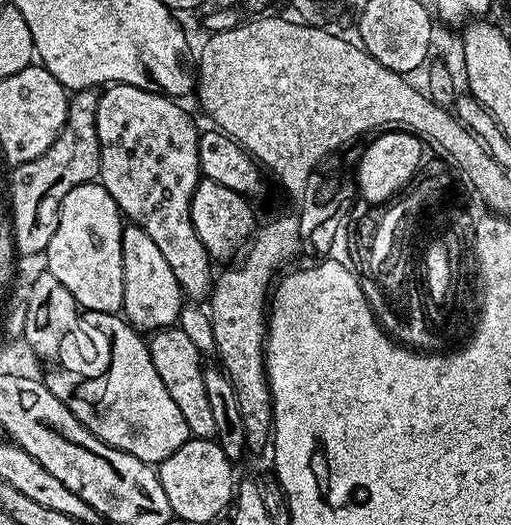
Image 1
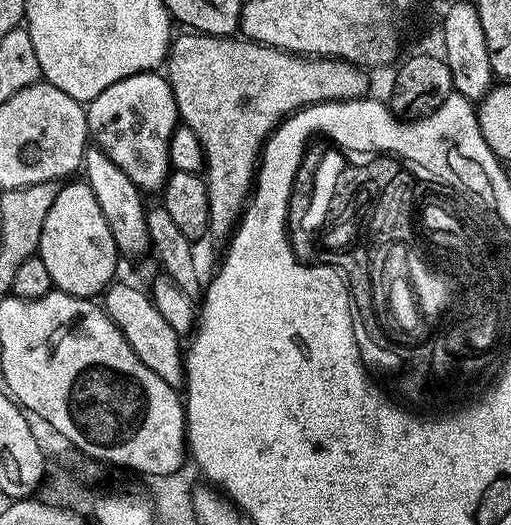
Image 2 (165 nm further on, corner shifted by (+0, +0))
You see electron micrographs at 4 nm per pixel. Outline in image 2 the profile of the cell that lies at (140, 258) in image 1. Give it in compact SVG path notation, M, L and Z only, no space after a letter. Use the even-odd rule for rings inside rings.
M95 146L85 148L82 172L88 175L85 176L86 183L90 186L90 190L94 190L94 198L98 198L98 206L102 206L102 214L106 218L106 226L110 226L110 234L116 243L117 253L121 257L149 255L152 244L150 234L147 233L146 211L140 210L136 220L119 220L120 212L128 216L132 208L143 209L145 207L145 197L140 188L134 186L134 182L126 178L126 173L115 162L110 162L110 158L102 149Z

